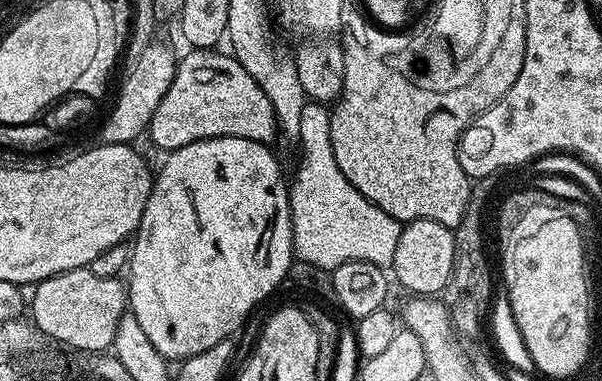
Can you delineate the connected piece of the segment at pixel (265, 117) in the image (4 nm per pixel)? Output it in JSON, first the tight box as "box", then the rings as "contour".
{"box":[149,50,280,153],"contour":[[[191,50],[188,56],[175,65],[173,82],[169,90],[165,90],[165,98],[151,119],[149,137],[157,147],[163,148],[164,153],[175,151],[181,146],[189,146],[194,140],[208,140],[209,138],[249,138],[258,144],[270,145],[271,139],[280,135],[278,120],[275,117],[273,104],[261,88],[250,76],[249,71],[241,66],[241,62],[226,51],[220,50]]]}

